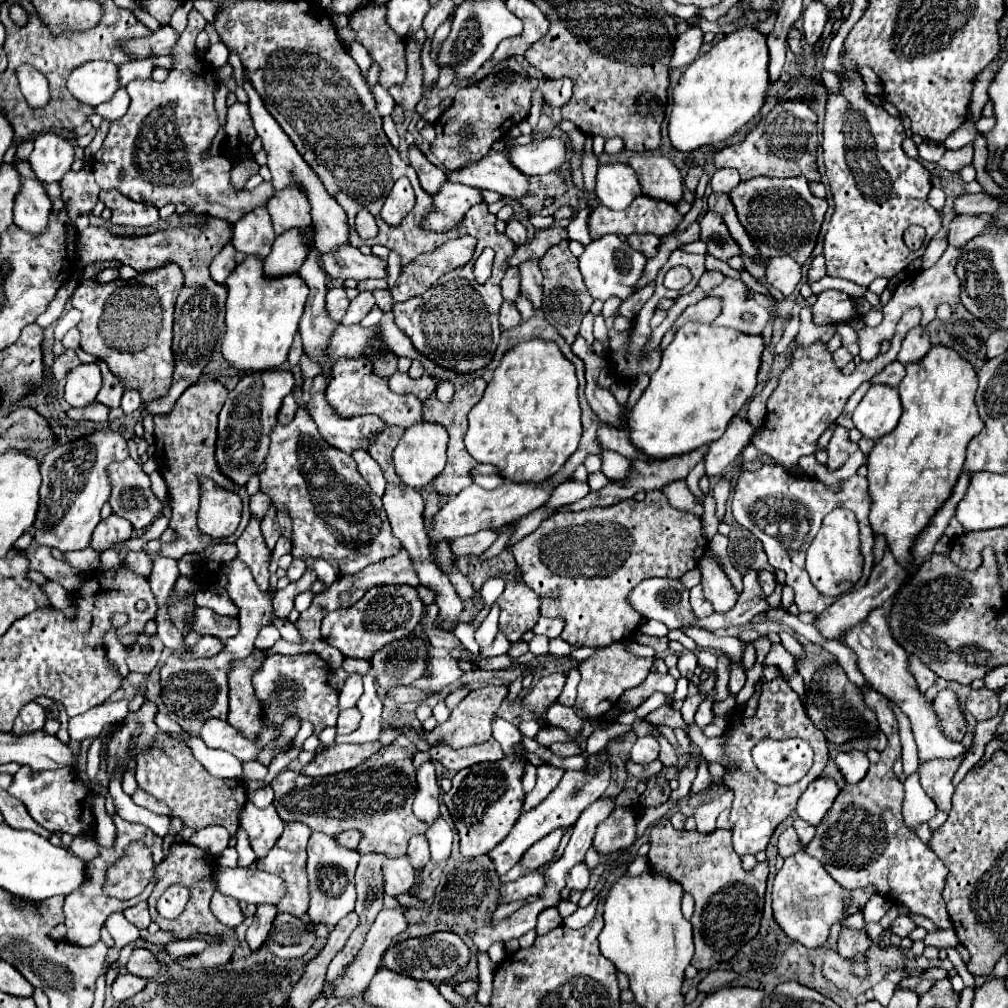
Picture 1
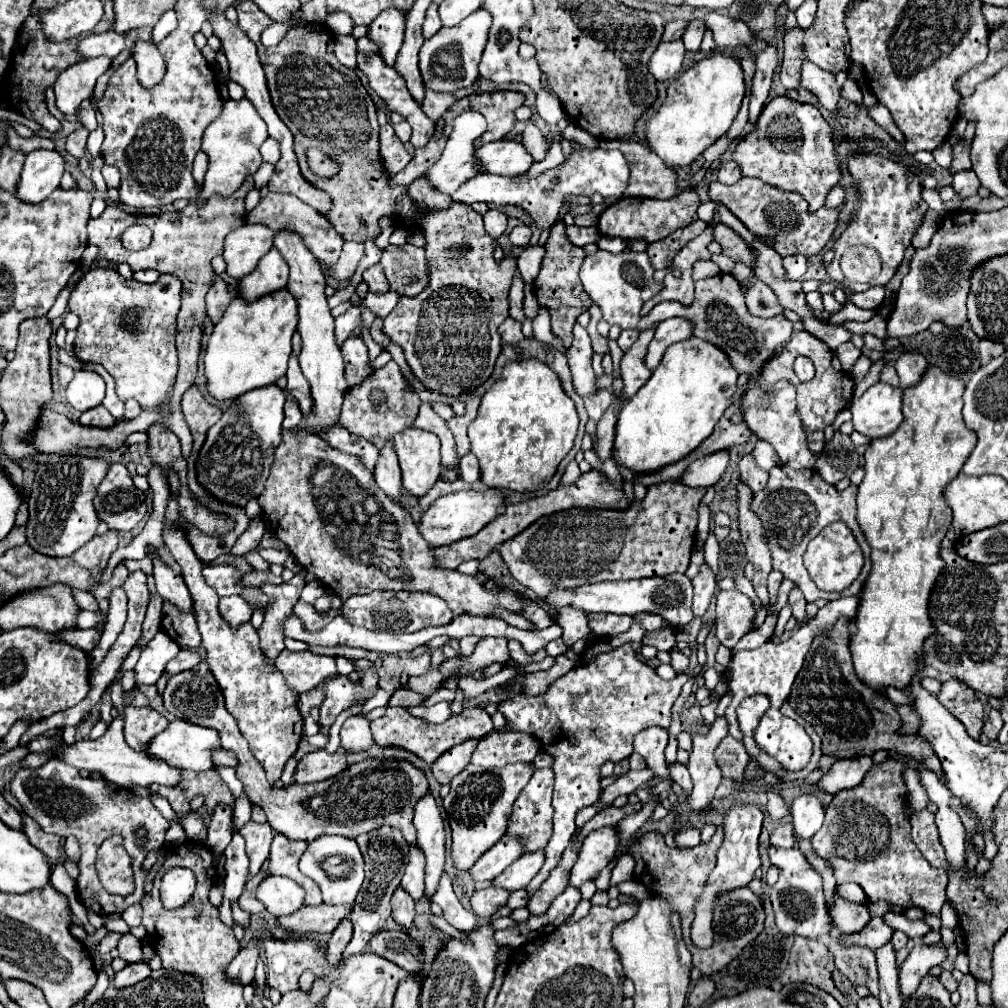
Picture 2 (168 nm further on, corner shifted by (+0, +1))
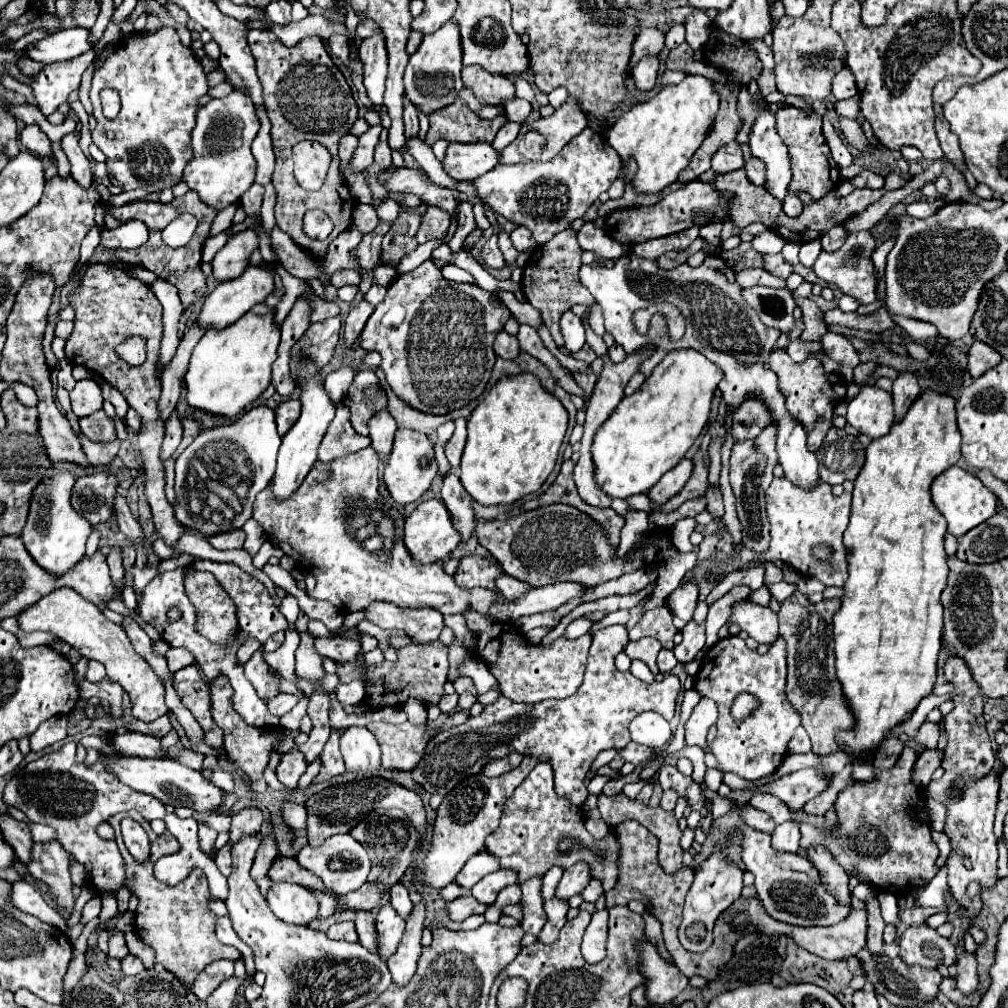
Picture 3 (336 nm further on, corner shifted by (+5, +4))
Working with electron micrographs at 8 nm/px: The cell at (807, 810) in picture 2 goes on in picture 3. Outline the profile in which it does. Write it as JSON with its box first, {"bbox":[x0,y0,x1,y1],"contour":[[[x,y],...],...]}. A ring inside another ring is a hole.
{"bbox":[773,821,801,853],"contour":[[[785,821],[785,823],[777,825],[775,831],[773,831],[773,845],[779,851],[797,853],[799,851],[799,841],[801,841],[801,831],[799,831],[797,821]]]}

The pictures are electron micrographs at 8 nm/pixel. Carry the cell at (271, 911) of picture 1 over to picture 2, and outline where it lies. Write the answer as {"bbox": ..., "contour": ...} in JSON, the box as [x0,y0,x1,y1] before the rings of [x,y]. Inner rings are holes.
{"bbox":[224,940,258,986],"contour":[[[250,940],[250,944],[246,944],[238,952],[238,956],[232,960],[232,964],[228,964],[228,970],[224,970],[228,980],[232,980],[232,982],[236,982],[240,986],[250,984],[252,978],[254,978],[256,960],[258,960],[258,948],[256,948],[254,940]]]}

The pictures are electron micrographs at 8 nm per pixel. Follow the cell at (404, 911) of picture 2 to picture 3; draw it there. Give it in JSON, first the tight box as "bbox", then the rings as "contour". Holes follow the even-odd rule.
{"bbox":[377,901,405,959],"contour":[[[391,901],[381,905],[377,913],[377,933],[379,933],[379,955],[387,959],[395,953],[401,937],[403,937],[405,921],[403,917],[391,907]]]}

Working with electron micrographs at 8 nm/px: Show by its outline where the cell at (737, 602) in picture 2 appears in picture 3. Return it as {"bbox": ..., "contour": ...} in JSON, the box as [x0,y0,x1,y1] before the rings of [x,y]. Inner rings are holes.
{"bbox":[725,599,777,643],"contour":[[[745,599],[733,603],[725,627],[731,623],[739,625],[741,631],[747,631],[757,643],[773,643],[777,639],[777,615],[769,607],[761,607],[753,601]]]}

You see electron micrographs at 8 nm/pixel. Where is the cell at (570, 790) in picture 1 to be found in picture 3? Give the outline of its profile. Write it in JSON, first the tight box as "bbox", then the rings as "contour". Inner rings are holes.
{"bbox":[455,849,499,889],"contour":[[[483,849],[475,857],[471,857],[471,861],[467,861],[467,865],[459,871],[459,877],[455,881],[461,887],[471,889],[481,877],[485,877],[487,873],[497,871],[497,869],[499,869],[499,857],[495,857],[493,853],[489,853],[487,849]]]}

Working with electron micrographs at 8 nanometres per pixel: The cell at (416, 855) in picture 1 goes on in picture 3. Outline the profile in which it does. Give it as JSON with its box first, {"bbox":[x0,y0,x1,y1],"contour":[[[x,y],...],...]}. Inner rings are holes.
{"bbox":[391,883,411,919],"contour":[[[395,883],[393,887],[391,887],[391,905],[393,905],[393,909],[397,911],[397,913],[401,913],[401,917],[403,919],[407,919],[407,913],[411,911],[411,899],[409,899],[409,893],[407,893],[407,889],[405,889],[405,885],[403,883]]]}

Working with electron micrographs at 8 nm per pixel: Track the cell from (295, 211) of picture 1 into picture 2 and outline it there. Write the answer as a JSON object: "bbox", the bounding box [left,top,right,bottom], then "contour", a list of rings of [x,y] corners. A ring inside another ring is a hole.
{"bbox":[274,230,348,434],"contour":[[[282,230],[274,236],[274,246],[278,248],[278,252],[284,254],[284,260],[290,266],[290,278],[286,290],[292,292],[292,296],[296,296],[298,302],[298,332],[302,336],[300,368],[302,374],[308,378],[310,396],[312,396],[312,412],[306,416],[306,420],[300,422],[298,430],[308,434],[322,434],[340,418],[342,398],[344,392],[348,390],[348,384],[344,380],[342,354],[334,340],[334,318],[330,314],[330,308],[326,304],[326,294],[324,294],[326,276],[322,274],[318,260],[304,246],[298,234]]]}

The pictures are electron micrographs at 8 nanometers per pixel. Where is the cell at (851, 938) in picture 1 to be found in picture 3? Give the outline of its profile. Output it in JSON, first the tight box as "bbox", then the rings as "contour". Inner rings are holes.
{"bbox":[807,847,851,905],"contour":[[[819,847],[819,849],[807,849],[807,857],[817,865],[817,871],[821,875],[821,883],[823,887],[843,905],[851,905],[851,891],[847,887],[849,883],[849,875],[843,873],[843,867],[839,863],[835,863],[835,859],[831,857],[831,853],[827,853],[827,849]]]}

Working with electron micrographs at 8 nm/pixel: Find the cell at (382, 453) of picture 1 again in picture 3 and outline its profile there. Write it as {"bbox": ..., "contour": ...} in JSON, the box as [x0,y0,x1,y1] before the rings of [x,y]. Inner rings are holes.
{"bbox":[343,369,389,435],"contour":[[[371,369],[359,371],[355,375],[343,403],[351,409],[351,425],[361,435],[369,435],[367,423],[375,413],[389,409],[387,395],[379,385],[379,377]]]}

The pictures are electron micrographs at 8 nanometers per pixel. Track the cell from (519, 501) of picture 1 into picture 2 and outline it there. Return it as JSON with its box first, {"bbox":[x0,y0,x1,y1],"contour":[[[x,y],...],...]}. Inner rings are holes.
{"bbox":[418,490,504,546],"contour":[[[468,490],[468,492],[452,492],[442,498],[438,498],[420,518],[418,530],[422,538],[432,546],[448,546],[452,542],[458,542],[462,538],[470,538],[476,532],[480,532],[490,520],[498,516],[498,508],[504,506],[504,494],[498,490]]]}

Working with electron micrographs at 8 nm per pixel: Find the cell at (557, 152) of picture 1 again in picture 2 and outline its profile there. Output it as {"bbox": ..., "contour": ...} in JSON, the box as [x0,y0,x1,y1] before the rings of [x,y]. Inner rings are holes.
{"bbox":[476,140,532,176],"contour":[[[498,140],[476,148],[476,164],[488,174],[516,176],[526,174],[532,166],[532,156],[516,140]]]}

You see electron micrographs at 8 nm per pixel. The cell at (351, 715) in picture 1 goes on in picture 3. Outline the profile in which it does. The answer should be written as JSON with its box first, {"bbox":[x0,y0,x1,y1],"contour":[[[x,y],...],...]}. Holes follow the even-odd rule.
{"bbox":[341,727,381,771],"contour":[[[349,727],[341,735],[341,753],[349,771],[373,771],[379,767],[381,751],[367,727]]]}

